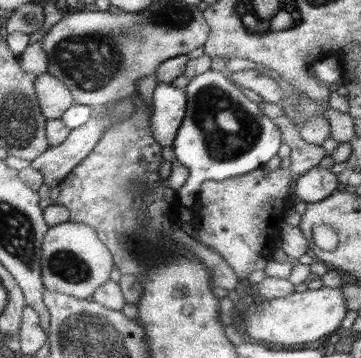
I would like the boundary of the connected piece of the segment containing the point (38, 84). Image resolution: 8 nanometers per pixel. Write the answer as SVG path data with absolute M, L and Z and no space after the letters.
M47 72L35 78L34 87L38 107L45 120L59 119L73 103L70 92L60 80Z

